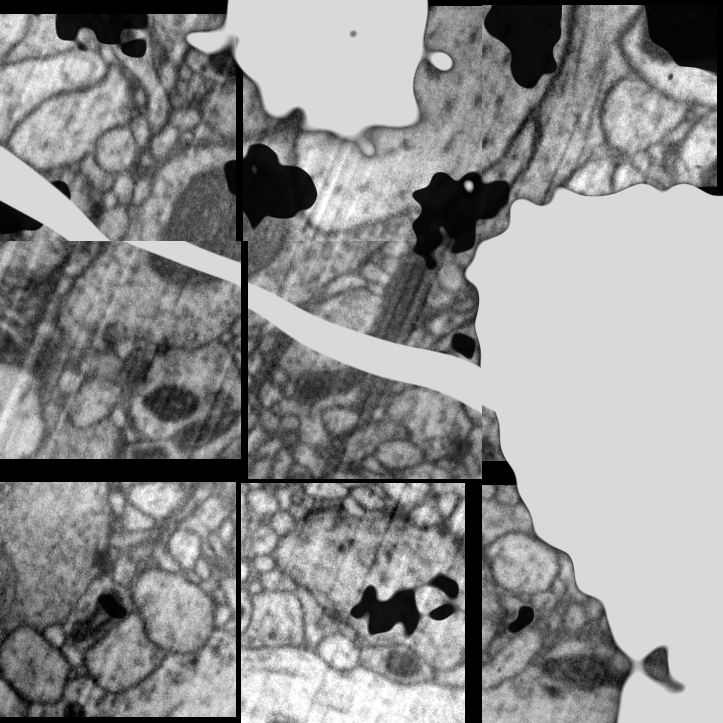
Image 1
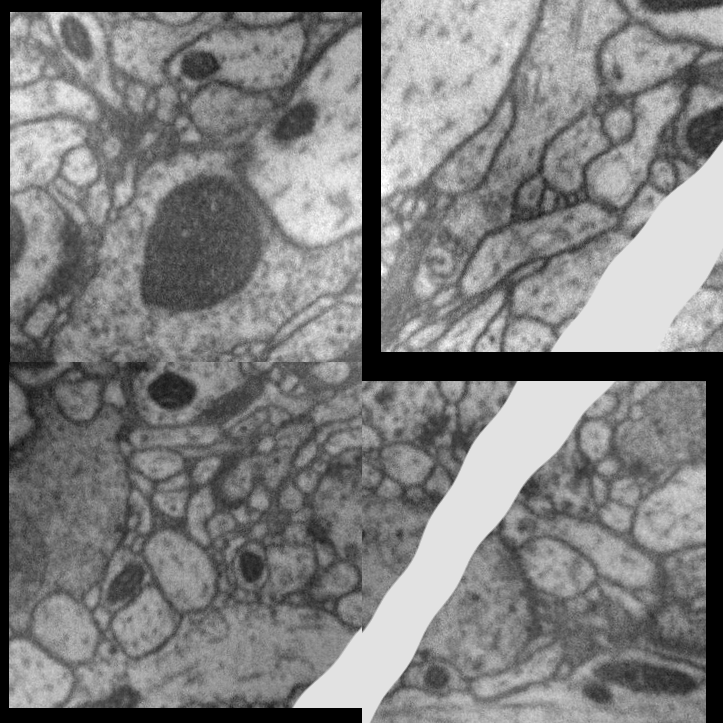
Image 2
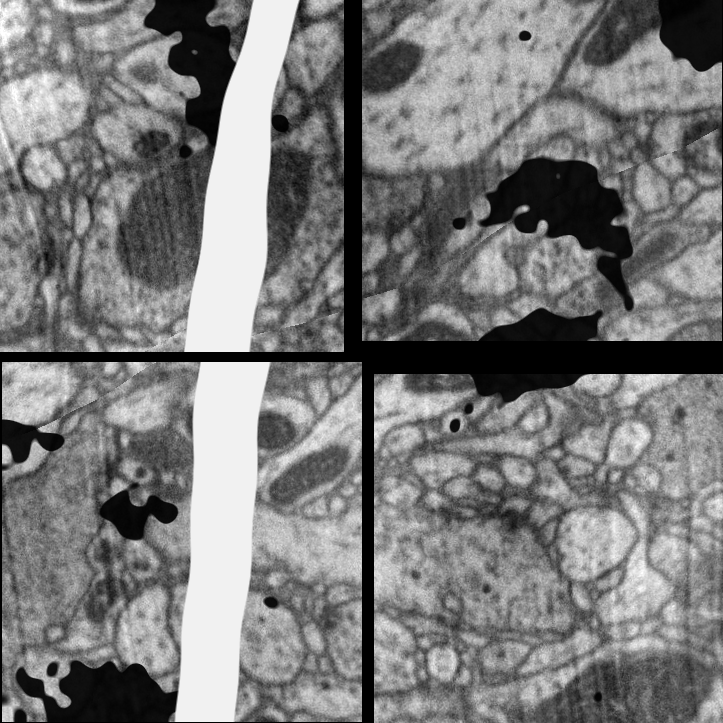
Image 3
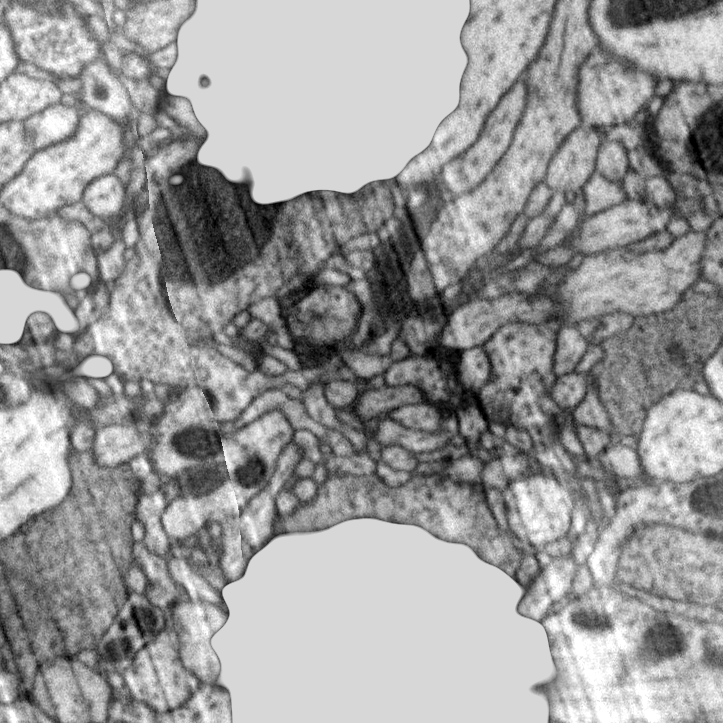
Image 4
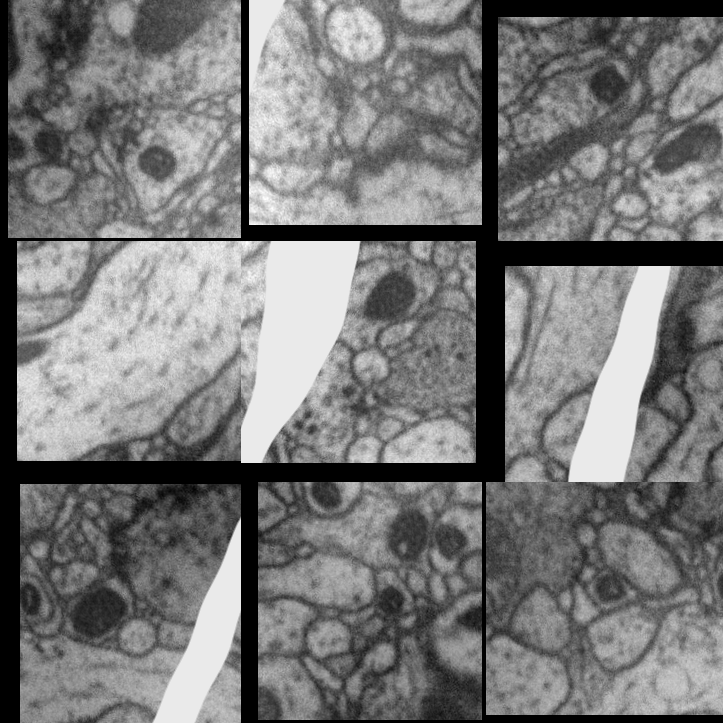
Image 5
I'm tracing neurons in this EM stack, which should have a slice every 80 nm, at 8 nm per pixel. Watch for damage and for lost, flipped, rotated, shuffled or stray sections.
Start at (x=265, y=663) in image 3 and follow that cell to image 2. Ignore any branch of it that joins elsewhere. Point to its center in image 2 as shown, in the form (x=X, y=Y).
(x=182, y=570)

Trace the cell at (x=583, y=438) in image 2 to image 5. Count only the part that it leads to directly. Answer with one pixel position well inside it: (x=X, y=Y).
(x=371, y=364)

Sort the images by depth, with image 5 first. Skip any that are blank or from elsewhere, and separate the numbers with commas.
5, 2, 1, 4, 3

